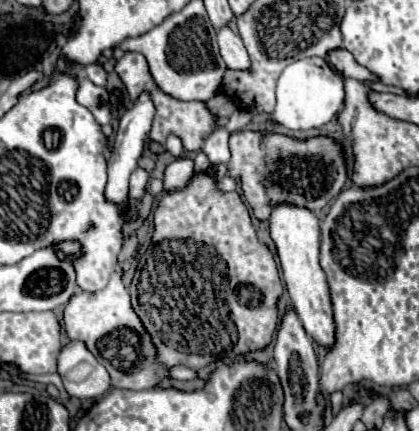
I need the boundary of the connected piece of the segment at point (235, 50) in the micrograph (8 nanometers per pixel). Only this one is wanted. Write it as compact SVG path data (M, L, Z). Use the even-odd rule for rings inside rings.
M230 27L218 29L216 35L218 35L218 45L220 45L220 55L226 61L226 65L230 69L248 69L250 59L240 35L236 35Z

